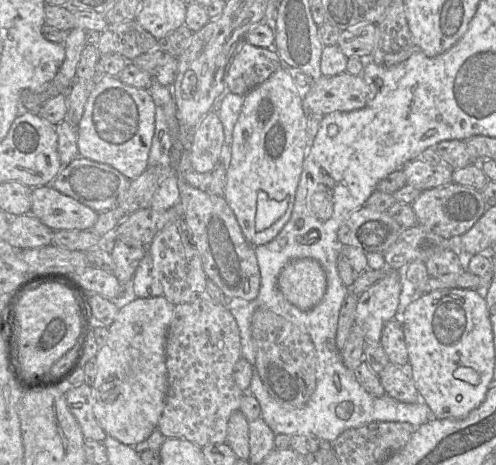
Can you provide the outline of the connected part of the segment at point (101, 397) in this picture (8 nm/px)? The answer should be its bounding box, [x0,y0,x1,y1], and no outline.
[94,295,174,445]

